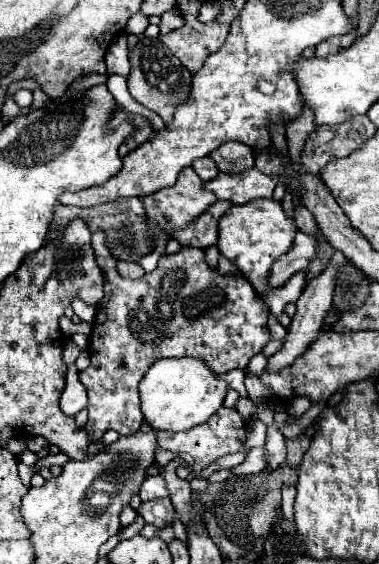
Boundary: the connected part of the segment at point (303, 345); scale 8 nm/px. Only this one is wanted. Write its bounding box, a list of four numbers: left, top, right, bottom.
[267,251,347,373]

